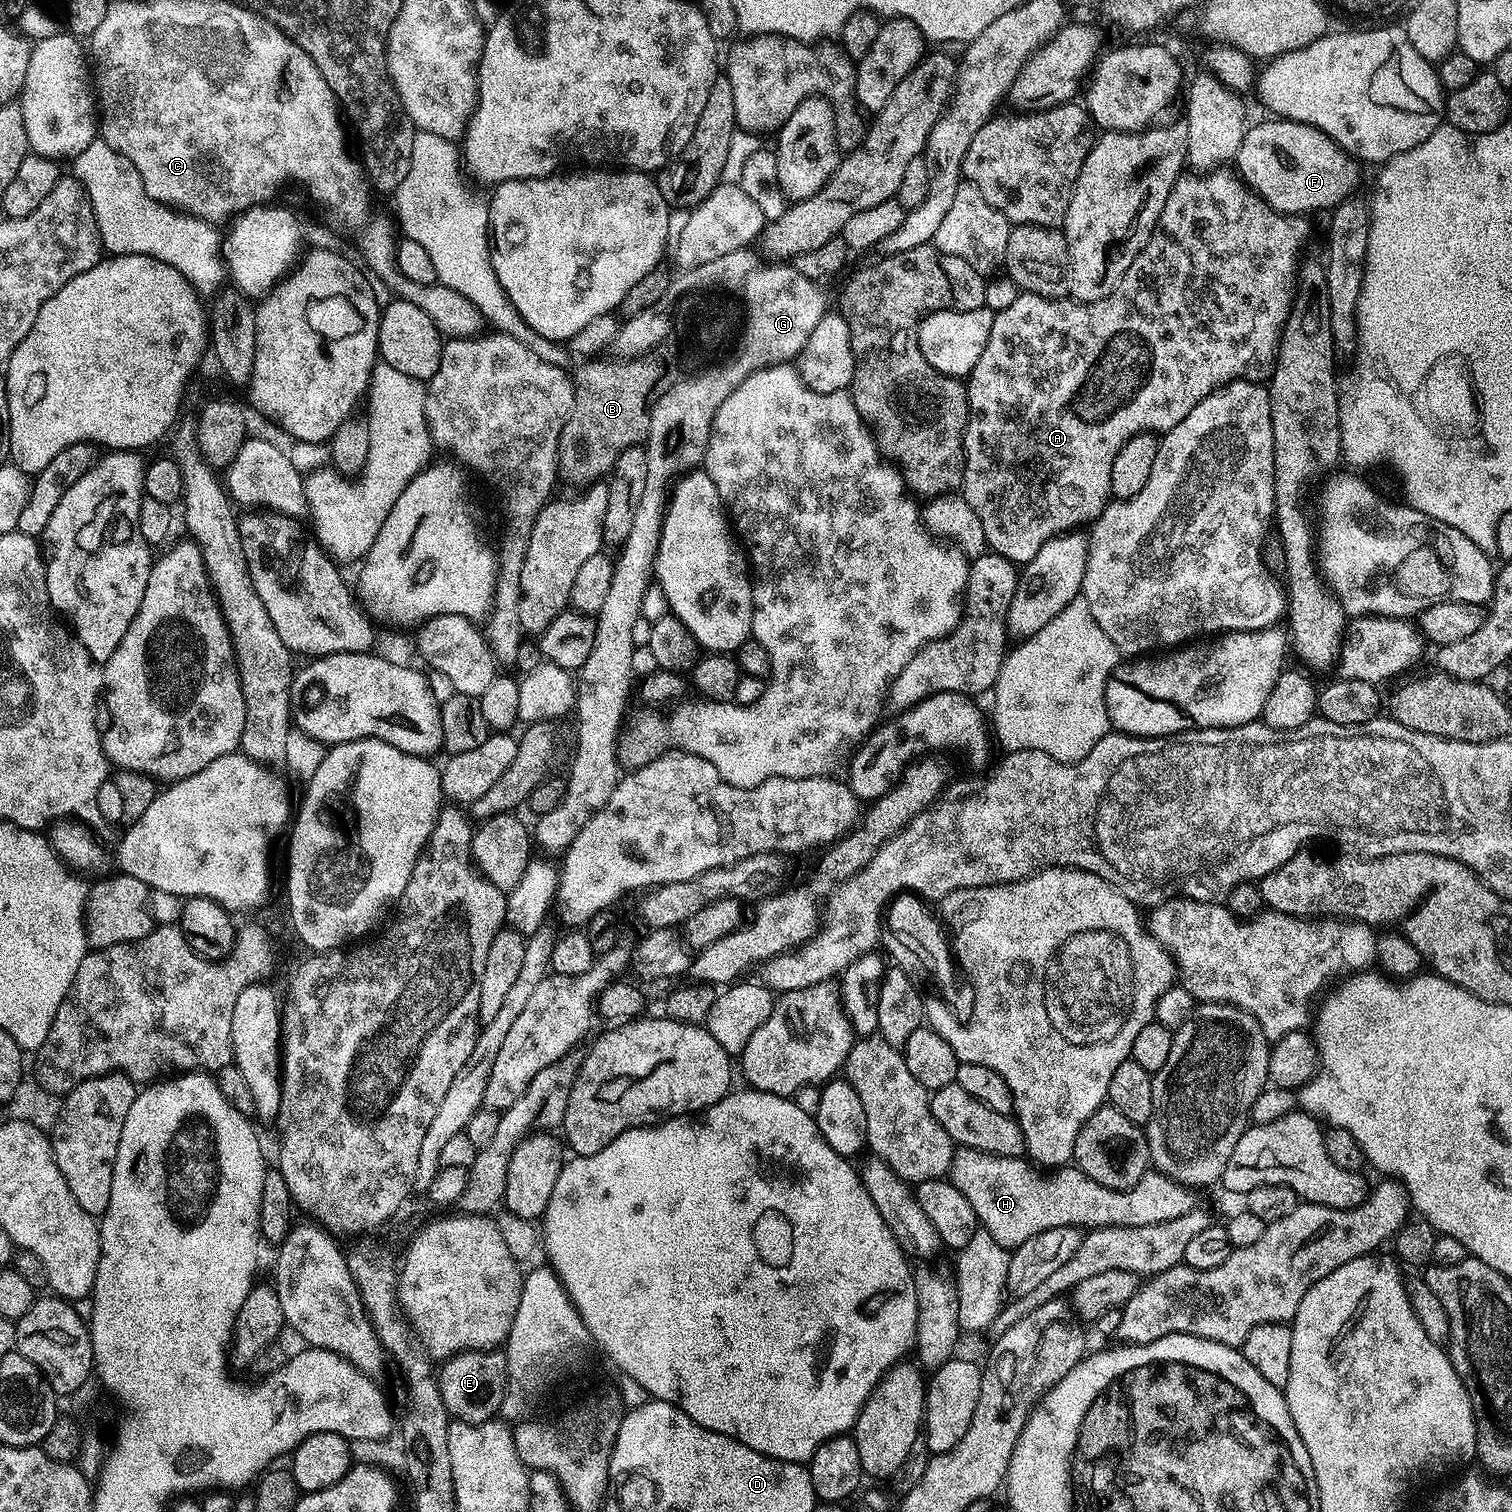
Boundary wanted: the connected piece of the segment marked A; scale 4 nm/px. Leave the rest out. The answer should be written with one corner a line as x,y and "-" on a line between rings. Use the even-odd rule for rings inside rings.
1217,170
1206,175
1181,175
1170,190
1170,198
1166,198
1166,206
1162,206
1162,214
1146,246
1124,268
1118,286
1114,286
1114,290
1106,294
1106,298
1082,304
1071,298
1053,298
1021,291
1016,294
1020,296
1014,297
1004,309
996,312
994,326
990,329
990,342
986,342
982,358
978,358
974,370
966,377
968,421
964,431
962,494
982,522
988,548
1011,564
1028,564
1030,558
1034,558
1034,554
1038,554
1038,550
1042,550
1042,546
1050,538
1073,531
1084,526
1080,524
1087,525
1100,517
1112,496
1110,466
1114,466
1118,450
1122,450
1124,443
1134,438
1134,434
1169,432
1174,426
1178,426
1178,422
1182,422
1182,418
1186,418
1186,414
1190,414
1190,410
1194,410
1194,406
1198,406
1198,402
1202,402
1202,398
1206,398
1223,384
1229,384
1231,380
1264,382
1271,377
1276,365
1280,335
1292,309
1296,265
1301,255
1300,246
1304,242
1305,217
1286,216
1283,212
1273,211
1248,188
1239,175
1229,172

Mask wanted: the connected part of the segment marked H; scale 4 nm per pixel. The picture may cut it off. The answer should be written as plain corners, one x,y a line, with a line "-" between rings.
956,1148
952,1159
950,1179
962,1194
966,1194
966,1202
974,1206
974,1214
977,1221
990,1235
1001,1244
1002,1247
1013,1250
1026,1242
1031,1235
1040,1234
1052,1227
1074,1227
1079,1230
1091,1230
1094,1228
1109,1228
1110,1226
1150,1226
1154,1222
1170,1222
1170,1218
1182,1218
1184,1214
1190,1214
1197,1207
1198,1200
1191,1187
1180,1183
1179,1180
1167,1176
1165,1172
1149,1170
1138,1178
1138,1182
1132,1188
1126,1190
1110,1190
1094,1178
1087,1176
1075,1166
1066,1166
1053,1173
1054,1178
1049,1181
1040,1177
1027,1159
1015,1156
991,1156
985,1152
979,1152
973,1148

